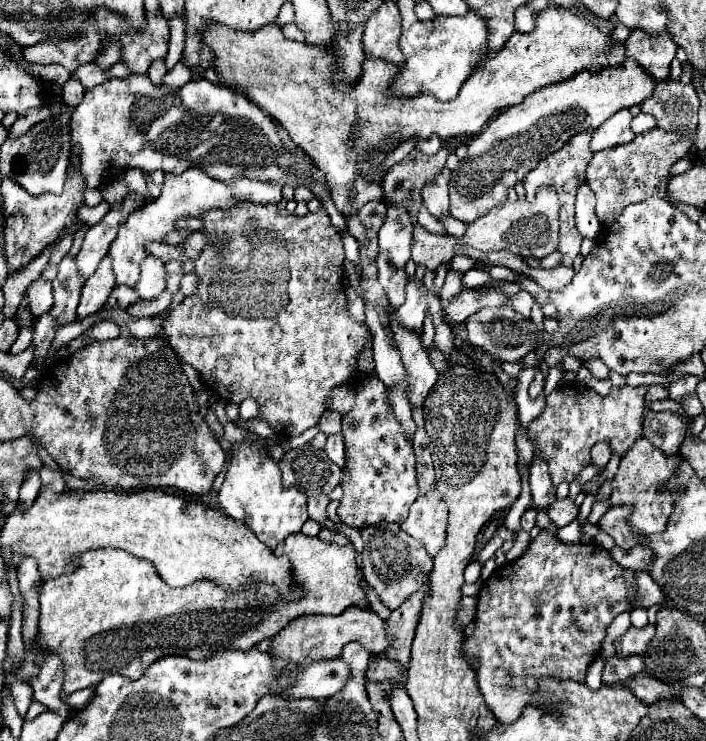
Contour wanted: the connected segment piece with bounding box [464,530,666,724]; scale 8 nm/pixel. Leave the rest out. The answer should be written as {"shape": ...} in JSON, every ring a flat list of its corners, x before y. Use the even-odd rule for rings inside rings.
{"shape":[[540,530,540,534,530,542,528,550,514,562,508,562,504,566,500,566,498,570,494,570,494,574,482,584,480,588,480,594,478,594,478,612,476,612,476,628,474,628,474,634,464,642,464,654,470,662,470,666,476,670,476,680,478,680,478,688,480,688,480,694,486,702,486,706,490,708,490,712,496,716,496,722,500,724,514,724,520,716,522,716,522,708,528,706,528,704,538,704,538,698,540,698,540,686,538,686,538,680,542,678,558,678,558,680,576,680,576,682,584,682,584,676,586,676,586,668,600,656,600,646,602,646,602,640,604,640,604,634,606,634,606,628,610,626,610,622,622,614,622,612,630,612,632,608,650,608,654,604,664,604,666,602,666,596,664,592,658,588,658,584,646,574,638,574,634,572,634,582,636,582,636,590,634,590,634,596,628,598,630,590,628,590,628,580,626,580,626,568,618,566,618,562,612,560,610,552,604,550,602,546,598,544,564,544,556,538,556,534,548,532,548,530]]}

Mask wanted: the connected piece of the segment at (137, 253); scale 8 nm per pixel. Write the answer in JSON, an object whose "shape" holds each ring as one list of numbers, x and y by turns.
{"shape":[[186,170,182,174,166,174,162,184,162,194,144,204,142,210,136,210,130,214,130,218,120,226,116,240,110,244,108,258,112,260,112,270,116,276,116,282,134,288,134,284,140,278,140,264,144,258,150,256,146,250,146,242,164,242,166,234,176,230,176,222,184,216,202,216,210,210,226,210,228,206,234,206,234,202,254,202,254,204,270,204,280,202,282,184,276,182,254,182,248,178,236,178,232,186,208,178,202,170]]}

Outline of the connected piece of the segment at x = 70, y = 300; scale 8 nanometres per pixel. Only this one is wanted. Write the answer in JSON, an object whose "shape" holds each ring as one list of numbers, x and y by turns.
{"shape":[[66,254,58,264,58,276,52,282,54,288,54,314,60,316,60,324,74,322,76,306,80,300,80,290,84,286,84,278,76,270,76,262,72,254]]}

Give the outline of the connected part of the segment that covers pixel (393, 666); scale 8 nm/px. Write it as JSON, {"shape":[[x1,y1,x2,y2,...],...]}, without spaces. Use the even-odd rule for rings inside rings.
{"shape":[[378,658,368,664,366,682,384,682,384,680,400,682,404,674,406,674,406,668,400,662,394,662,390,658]]}

